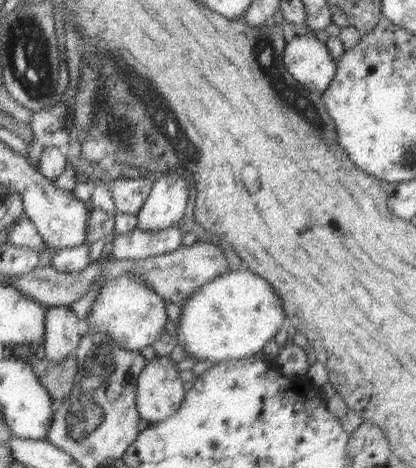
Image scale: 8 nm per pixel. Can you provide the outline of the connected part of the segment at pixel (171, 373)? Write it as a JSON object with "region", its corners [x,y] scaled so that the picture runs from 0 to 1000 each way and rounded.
{"region":[[[404,763],[358,769],[332,803],[327,868],[356,910],[416,887],[438,863],[450,823],[438,818],[425,778]]]}

